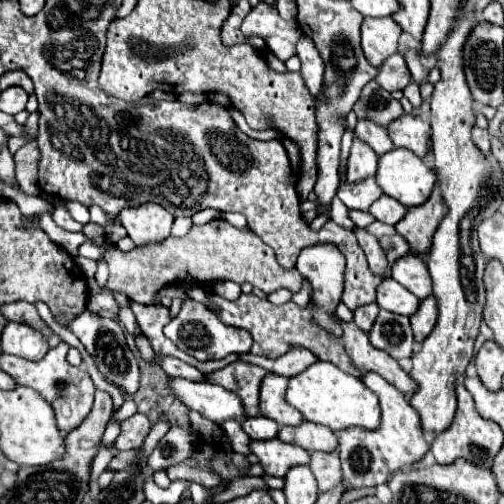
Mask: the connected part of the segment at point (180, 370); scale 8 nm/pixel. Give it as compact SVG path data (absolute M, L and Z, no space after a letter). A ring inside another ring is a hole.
M165 356L165 358L155 358L161 368L165 370L165 374L169 378L187 378L187 380L193 380L193 382L207 382L207 374L197 370L195 366L189 366L177 358L171 358L171 356Z

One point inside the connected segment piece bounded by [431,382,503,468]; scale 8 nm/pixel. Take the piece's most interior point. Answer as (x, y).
(471, 437)

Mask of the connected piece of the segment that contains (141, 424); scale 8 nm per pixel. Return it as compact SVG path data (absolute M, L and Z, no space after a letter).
M135 414L127 420L121 422L121 434L117 438L117 450L133 450L141 448L143 440L147 438L151 430L151 422L147 420L145 414Z

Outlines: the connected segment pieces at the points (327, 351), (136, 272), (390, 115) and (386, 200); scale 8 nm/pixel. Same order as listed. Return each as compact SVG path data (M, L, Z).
M211 294L211 300L221 308L217 312L219 320L229 324L229 326L237 326L237 328L245 328L251 332L253 336L253 348L251 354L259 354L259 356L267 356L267 358L279 358L285 352L289 352L291 348L299 346L299 348L307 348L311 350L317 360L325 360L325 362L333 362L337 368L341 368L343 372L361 378L367 372L377 372L379 376L383 376L389 384L393 384L395 388L399 388L405 396L411 396L417 390L415 380L397 364L395 358L391 358L387 352L375 348L367 334L361 332L359 328L351 328L351 324L341 322L345 334L341 338L331 336L329 332L325 332L323 328L315 326L311 322L311 308L299 308L295 302L287 302L283 306L275 306L267 300L257 298L255 294L241 294L235 302L229 302L221 296Z
M213 220L205 226L193 226L183 238L171 236L161 244L133 248L131 252L111 248L105 252L105 262L109 266L107 288L111 292L121 292L131 302L139 304L159 304L157 292L177 282L191 286L223 280L237 284L249 282L267 294L279 288L287 288L295 294L303 284L303 278L297 270L283 270L277 264L273 248L269 248L251 228L235 228L223 220Z
M371 80L363 92L359 102L353 106L353 110L357 112L357 118L369 118L381 126L387 126L389 122L397 120L397 116L403 116L403 108L401 104L391 98L389 92L381 90L381 86Z
M381 196L379 200L375 200L373 204L371 204L371 208L369 208L369 212L379 220L379 222L385 222L385 224L397 224L405 214L407 214L407 208L401 204L401 202L397 202L397 200L393 200L393 198L389 198L389 196Z

